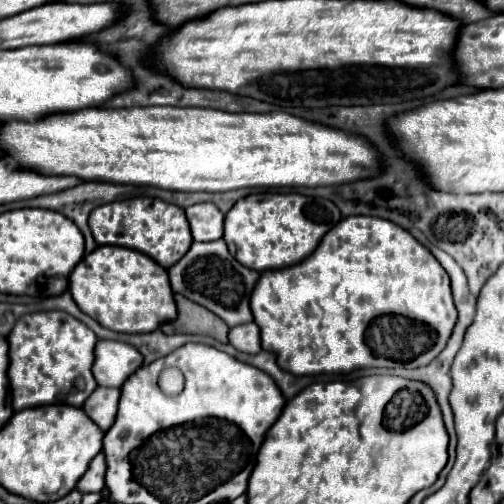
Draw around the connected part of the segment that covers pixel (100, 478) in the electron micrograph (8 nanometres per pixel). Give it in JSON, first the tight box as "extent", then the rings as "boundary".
{"extent":[76,454,106,494],"boundary":[[[98,454],[94,456],[94,460],[90,462],[88,470],[84,472],[84,476],[78,480],[76,490],[80,494],[88,494],[88,492],[100,492],[104,488],[104,474],[106,474],[106,462],[104,456]]]}

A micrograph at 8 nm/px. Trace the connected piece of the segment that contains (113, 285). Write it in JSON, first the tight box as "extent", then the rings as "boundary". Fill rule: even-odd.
{"extent":[70,246,176,332],"boundary":[[[98,246],[94,252],[84,256],[70,276],[70,294],[78,304],[78,308],[82,308],[82,312],[94,316],[98,324],[114,332],[124,332],[124,330],[154,332],[164,322],[176,318],[176,304],[168,282],[168,272],[162,266],[158,266],[154,260],[150,260],[150,256],[144,256],[138,250],[130,250],[122,246]]]}

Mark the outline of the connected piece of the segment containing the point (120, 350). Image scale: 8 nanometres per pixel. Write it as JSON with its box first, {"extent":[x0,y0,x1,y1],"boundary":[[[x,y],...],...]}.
{"extent":[92,340,142,388],"boundary":[[[98,340],[94,356],[96,360],[92,366],[92,374],[98,386],[120,388],[126,378],[142,366],[142,354],[126,342]]]}

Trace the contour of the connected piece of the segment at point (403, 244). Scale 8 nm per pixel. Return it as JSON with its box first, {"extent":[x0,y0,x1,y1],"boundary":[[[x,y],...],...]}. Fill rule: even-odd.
{"extent":[252,216,458,376],"boundary":[[[350,216],[340,220],[322,240],[322,244],[316,248],[312,256],[302,260],[300,264],[294,264],[284,270],[266,270],[260,274],[252,298],[252,316],[254,322],[260,326],[262,334],[262,348],[272,352],[276,356],[276,364],[296,376],[310,376],[310,374],[324,374],[324,372],[352,372],[356,368],[422,368],[428,366],[446,346],[448,338],[452,336],[452,330],[458,320],[458,312],[454,306],[452,290],[450,290],[450,278],[442,264],[430,254],[426,246],[422,246],[410,232],[400,228],[398,224],[376,218],[376,216]]]}

